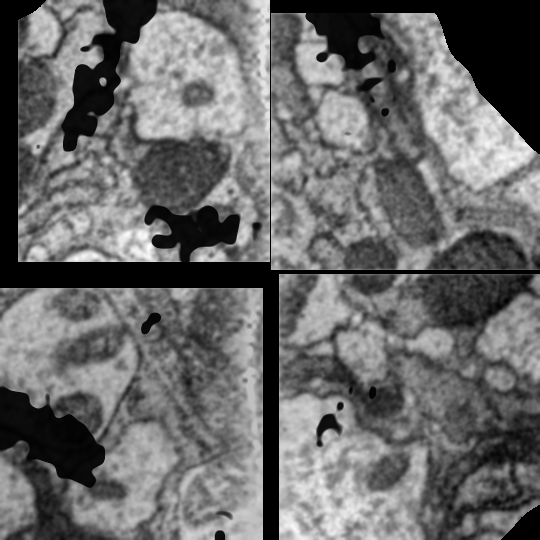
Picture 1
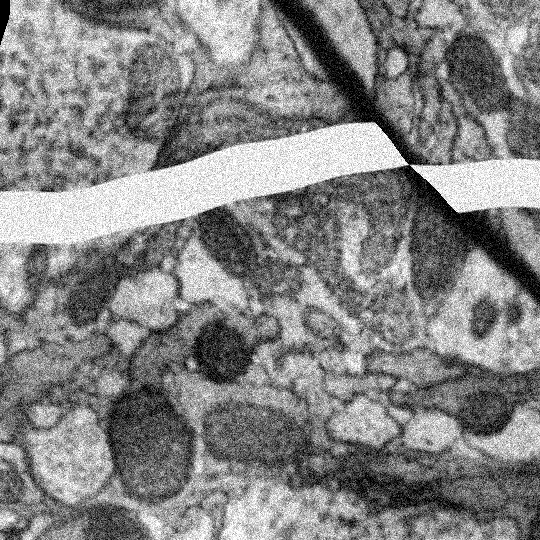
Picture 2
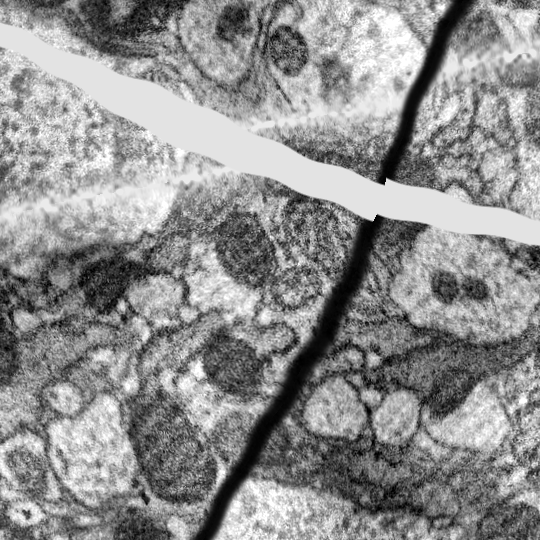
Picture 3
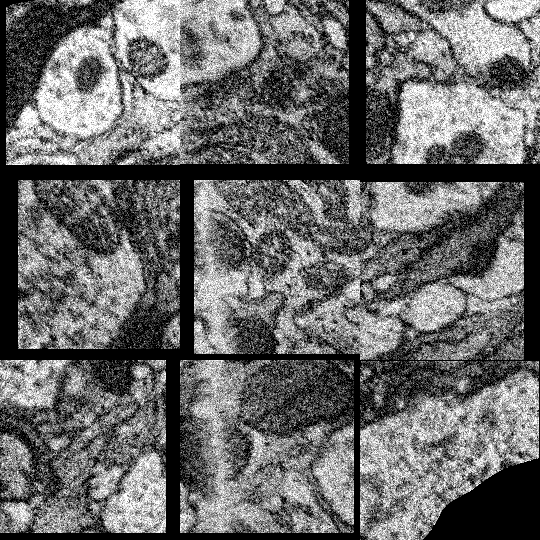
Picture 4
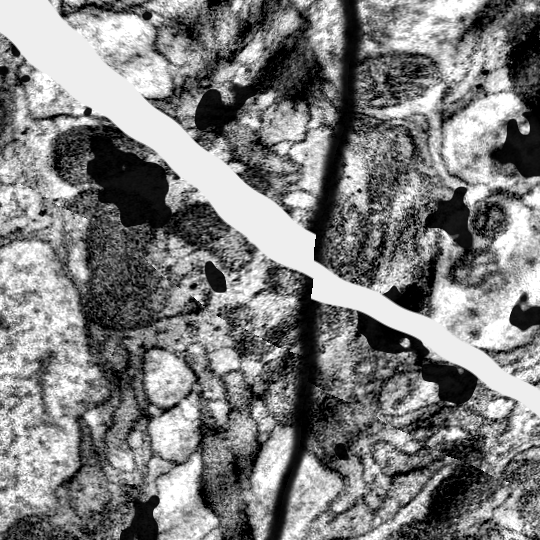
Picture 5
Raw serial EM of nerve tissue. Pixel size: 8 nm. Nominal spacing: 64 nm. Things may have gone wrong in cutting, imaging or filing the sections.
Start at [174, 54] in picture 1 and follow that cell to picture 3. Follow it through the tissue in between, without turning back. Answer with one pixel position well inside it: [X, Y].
[459, 283]

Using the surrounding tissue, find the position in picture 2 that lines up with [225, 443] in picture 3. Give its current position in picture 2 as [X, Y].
[200, 427]

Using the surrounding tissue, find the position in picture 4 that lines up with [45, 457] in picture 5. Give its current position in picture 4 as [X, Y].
[520, 407]

